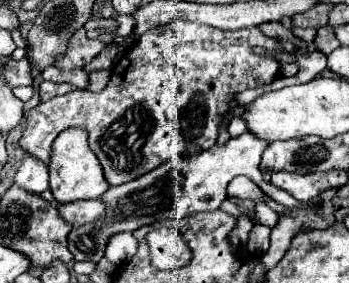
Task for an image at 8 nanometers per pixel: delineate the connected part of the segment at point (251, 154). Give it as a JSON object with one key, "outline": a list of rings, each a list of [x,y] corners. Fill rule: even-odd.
{"outline":[[[243,132],[237,138],[231,138],[227,144],[211,146],[209,150],[201,152],[197,158],[179,158],[169,160],[149,174],[143,174],[141,178],[135,178],[127,184],[113,186],[105,192],[101,200],[109,206],[109,214],[101,218],[101,222],[95,222],[93,226],[79,226],[73,228],[67,236],[69,240],[69,252],[75,260],[89,260],[99,262],[105,254],[107,238],[117,232],[133,232],[145,224],[161,222],[161,220],[181,220],[187,214],[195,212],[215,212],[219,204],[225,200],[225,188],[235,176],[247,176],[255,184],[261,186],[261,190],[272,200],[289,208],[299,207],[302,202],[294,199],[288,192],[276,188],[270,182],[265,182],[259,172],[261,154],[269,146],[269,140],[257,138],[253,132]]]}

